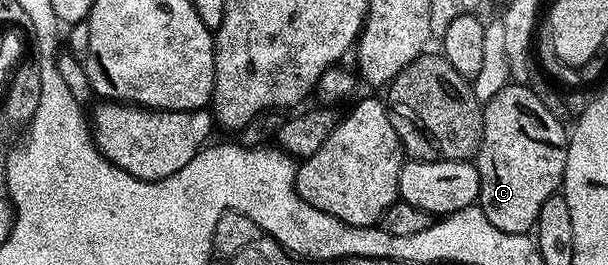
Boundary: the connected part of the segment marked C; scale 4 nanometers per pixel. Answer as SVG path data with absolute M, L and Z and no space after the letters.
M511 82L506 88L490 97L482 105L483 137L477 153L479 170L479 199L477 206L497 226L497 230L505 230L509 234L522 236L530 233L537 222L537 214L541 214L541 206L545 201L562 189L565 162L567 161L568 129L563 129L564 121L558 116L549 114L537 98L537 94L526 83Z

